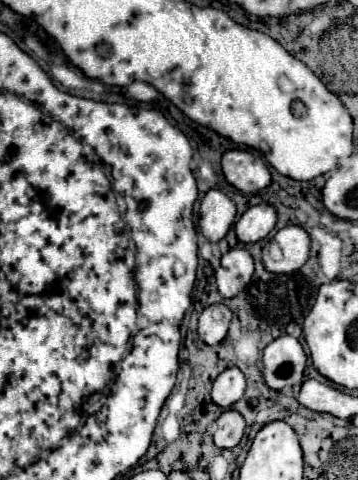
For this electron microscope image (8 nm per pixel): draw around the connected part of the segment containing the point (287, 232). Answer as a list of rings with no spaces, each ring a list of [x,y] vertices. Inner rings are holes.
[[[298,225],[280,229],[262,249],[262,263],[270,273],[298,271],[310,253],[310,237]]]

